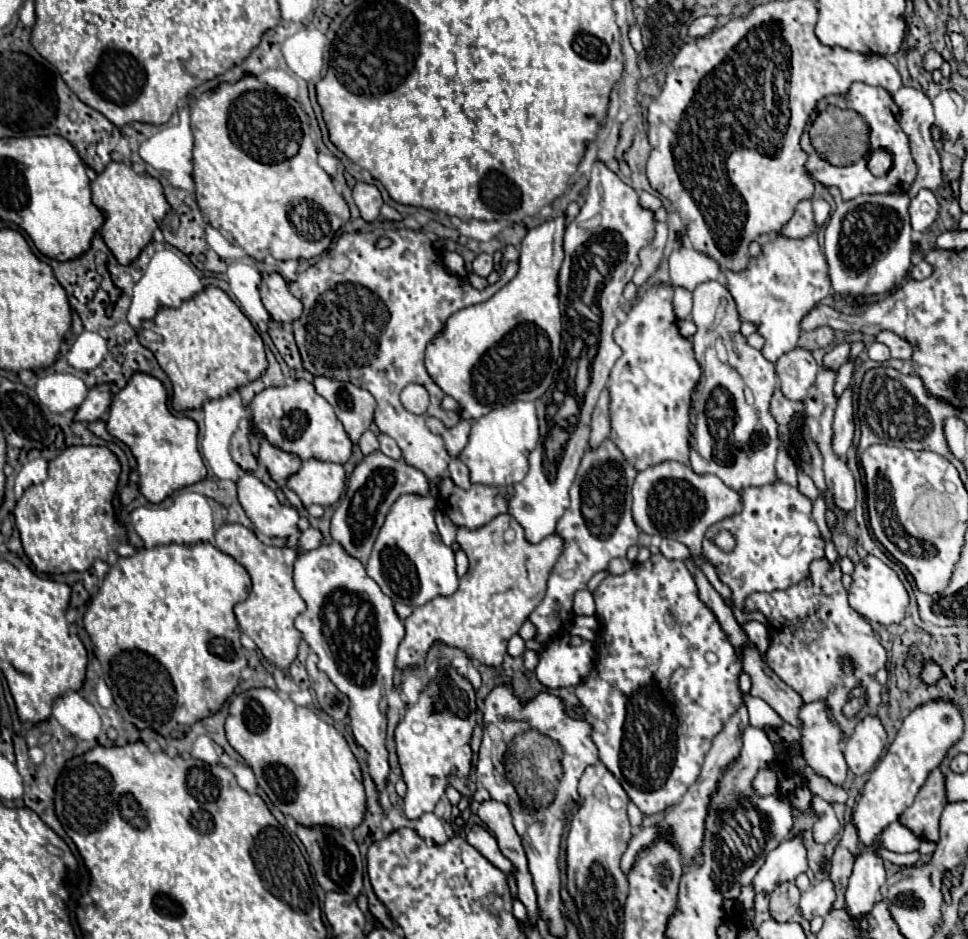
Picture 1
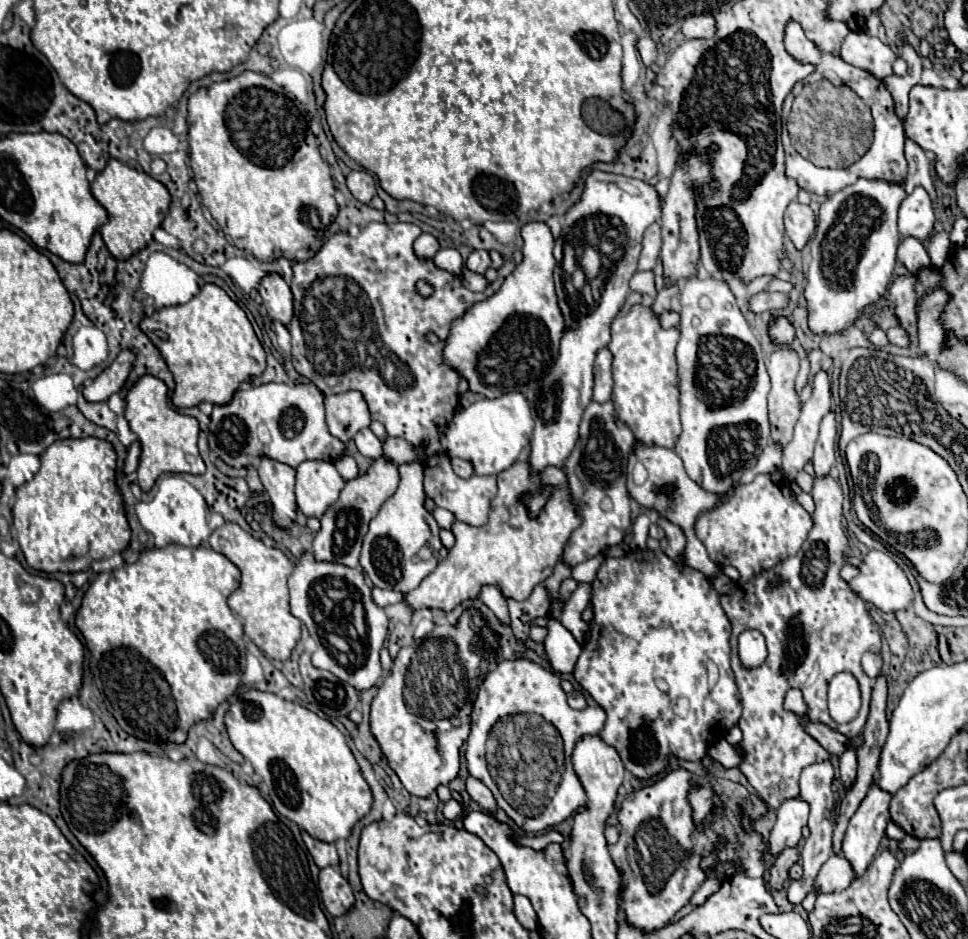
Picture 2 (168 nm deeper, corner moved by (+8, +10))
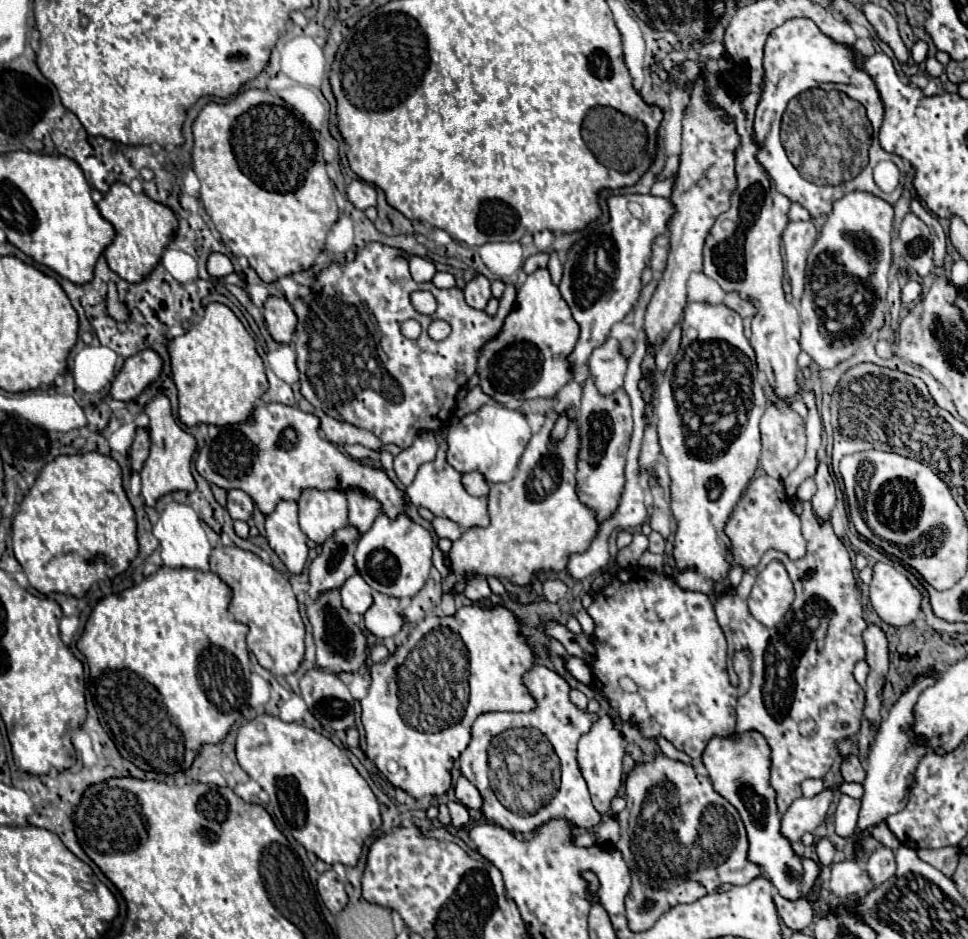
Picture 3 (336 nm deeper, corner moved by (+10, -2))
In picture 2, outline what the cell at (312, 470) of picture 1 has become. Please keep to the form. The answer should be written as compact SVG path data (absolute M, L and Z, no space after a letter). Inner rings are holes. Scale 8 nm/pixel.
M306 460L296 470L296 502L306 518L322 518L338 500L344 480L330 462Z

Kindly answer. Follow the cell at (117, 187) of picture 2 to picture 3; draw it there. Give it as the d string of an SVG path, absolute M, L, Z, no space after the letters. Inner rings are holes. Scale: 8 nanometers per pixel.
M116 182L110 186L110 190L98 202L98 210L116 230L112 244L104 252L108 266L120 278L124 278L128 282L140 282L160 262L162 250L166 248L166 244L170 242L170 238L174 236L174 232L178 228L178 220L176 220L174 212L168 206L148 198L144 192L134 194L122 182Z

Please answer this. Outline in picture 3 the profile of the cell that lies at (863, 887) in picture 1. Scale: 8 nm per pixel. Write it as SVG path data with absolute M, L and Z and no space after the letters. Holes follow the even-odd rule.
M918 676L914 680L914 684L910 686L910 690L906 694L900 696L900 700L890 708L888 718L880 724L880 730L876 734L876 740L870 748L868 754L868 766L866 766L866 780L864 780L864 796L862 796L862 808L860 808L860 818L858 818L858 826L856 832L852 836L852 844L854 844L854 858L862 858L864 856L864 848L860 844L862 834L868 830L874 830L880 822L886 822L886 818L890 814L900 812L906 806L908 800L908 792L910 786L914 782L912 774L916 770L918 760L926 754L926 748L922 744L914 744L912 732L910 732L910 724L912 724L912 708L918 700L918 694L930 686L934 682L934 678L928 676Z

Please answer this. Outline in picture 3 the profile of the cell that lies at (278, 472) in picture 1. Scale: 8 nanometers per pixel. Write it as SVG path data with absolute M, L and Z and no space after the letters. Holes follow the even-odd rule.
M280 500L274 512L266 514L266 538L288 572L300 574L308 558L308 546L306 534L298 526L296 502Z

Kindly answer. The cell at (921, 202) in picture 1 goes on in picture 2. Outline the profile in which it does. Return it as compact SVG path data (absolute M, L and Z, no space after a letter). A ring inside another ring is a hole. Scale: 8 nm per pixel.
M916 188L900 204L898 230L902 236L912 236L916 240L928 240L934 226L934 210L930 196L924 188Z

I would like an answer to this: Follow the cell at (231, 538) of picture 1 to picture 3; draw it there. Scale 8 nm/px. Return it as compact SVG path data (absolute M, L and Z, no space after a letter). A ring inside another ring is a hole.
M216 546L210 556L210 570L230 586L232 600L228 612L250 628L246 644L260 666L274 676L296 672L304 658L304 622L288 578L262 562L254 552L238 546Z

